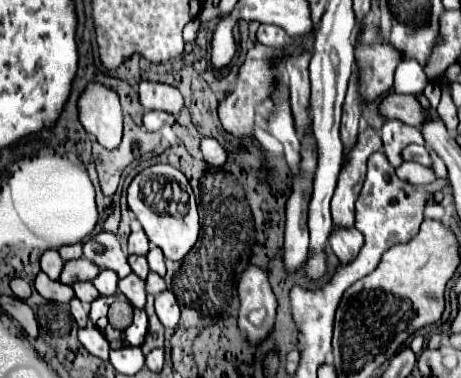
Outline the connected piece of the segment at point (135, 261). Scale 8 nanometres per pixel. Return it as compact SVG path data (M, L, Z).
M132 254L132 256L128 258L128 262L130 262L132 272L134 272L138 278L146 280L146 276L148 276L148 262L146 262L146 256L136 256L136 254Z

